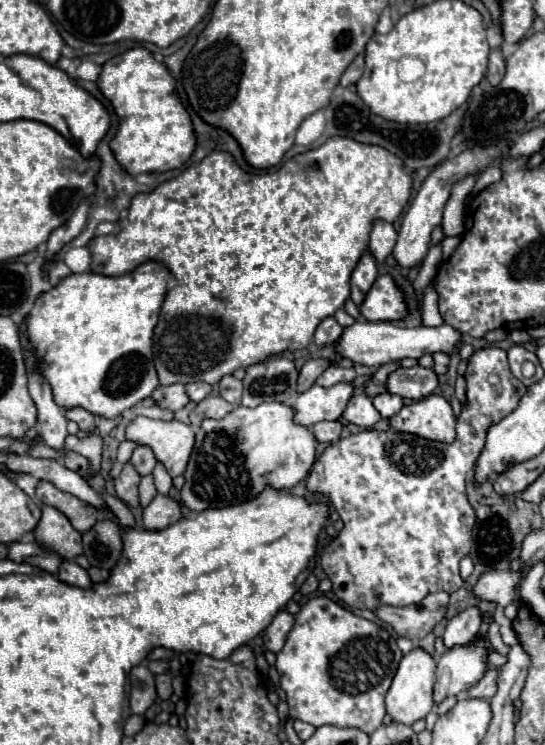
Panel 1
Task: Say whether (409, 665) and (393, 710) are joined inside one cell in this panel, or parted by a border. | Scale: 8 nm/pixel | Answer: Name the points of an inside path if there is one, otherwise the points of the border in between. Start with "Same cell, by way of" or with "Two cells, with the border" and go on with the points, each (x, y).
Same cell, by way of (410, 687)

